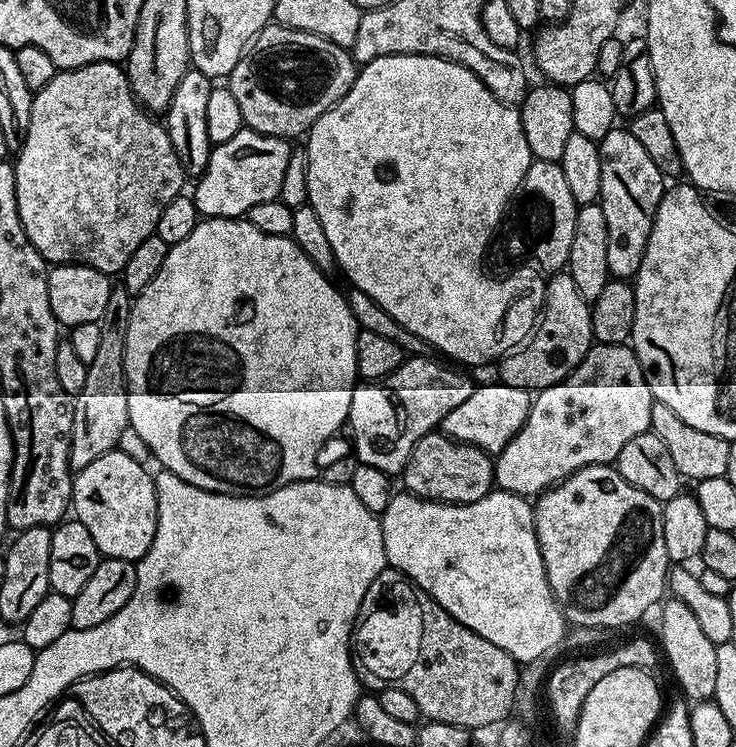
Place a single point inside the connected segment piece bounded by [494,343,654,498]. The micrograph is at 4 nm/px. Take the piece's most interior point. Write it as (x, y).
(585, 420)

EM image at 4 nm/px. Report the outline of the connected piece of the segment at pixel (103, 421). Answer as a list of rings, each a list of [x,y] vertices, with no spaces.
[[[123,286],[111,289],[106,308],[99,318],[102,339],[94,362],[88,364],[86,383],[74,397],[72,409],[72,441],[70,442],[69,469],[78,473],[94,458],[113,451],[122,438],[122,430],[129,428],[128,423],[128,386],[124,379],[124,343],[128,333],[128,323],[132,317],[133,293]]]

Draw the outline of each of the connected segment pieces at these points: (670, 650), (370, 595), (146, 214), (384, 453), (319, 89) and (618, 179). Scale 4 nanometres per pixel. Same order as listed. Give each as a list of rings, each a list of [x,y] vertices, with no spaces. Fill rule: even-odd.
[[[675,598],[669,599],[659,612],[661,640],[659,643],[662,645],[663,655],[664,652],[668,655],[668,664],[672,667],[681,690],[685,692],[681,693],[692,702],[711,701],[714,697],[714,677],[718,675],[716,645],[710,642],[710,638],[706,638],[702,626],[698,623],[698,618],[694,618],[690,608],[682,601]]]
[[[385,570],[366,590],[356,626],[352,629],[351,650],[356,679],[361,685],[368,687],[369,684],[372,690],[389,686],[406,690],[425,721],[437,720],[473,730],[499,725],[509,719],[508,711],[513,711],[521,671],[518,661],[506,654],[502,646],[494,646],[494,642],[486,642],[482,634],[474,634],[474,630],[462,626],[462,622],[455,620],[438,601],[417,588],[401,572]]]
[[[94,62],[81,68],[66,68],[57,71],[46,86],[42,86],[32,97],[30,110],[30,126],[20,151],[15,153],[16,189],[18,190],[18,218],[22,218],[22,226],[26,226],[26,238],[30,238],[32,245],[42,254],[42,258],[49,265],[80,264],[94,271],[107,274],[123,273],[132,263],[132,255],[155,233],[158,217],[162,210],[170,206],[173,198],[185,191],[184,180],[186,173],[174,146],[168,137],[168,129],[160,124],[155,115],[145,112],[144,107],[136,101],[132,87],[128,81],[127,71],[119,63]]]
[[[414,356],[405,359],[400,369],[385,376],[382,382],[364,382],[353,390],[347,427],[352,428],[352,440],[356,443],[354,455],[359,463],[375,466],[378,470],[389,474],[403,473],[416,443],[426,433],[437,431],[442,418],[446,418],[450,410],[455,410],[459,404],[466,402],[466,398],[470,398],[474,381],[464,373],[467,371],[457,370],[447,363],[444,364],[439,364],[436,358]]]
[[[269,22],[248,45],[244,57],[226,78],[226,86],[238,101],[245,125],[251,131],[267,136],[303,137],[314,121],[322,118],[322,114],[326,114],[326,110],[333,108],[350,90],[350,86],[356,81],[357,71],[358,65],[349,49],[318,34],[310,34],[306,30],[290,30],[281,24]]]
[[[613,130],[598,141],[602,162],[599,203],[606,214],[606,266],[609,277],[631,281],[642,266],[646,242],[654,226],[658,202],[666,191],[666,178],[654,166],[646,149],[626,130]]]

